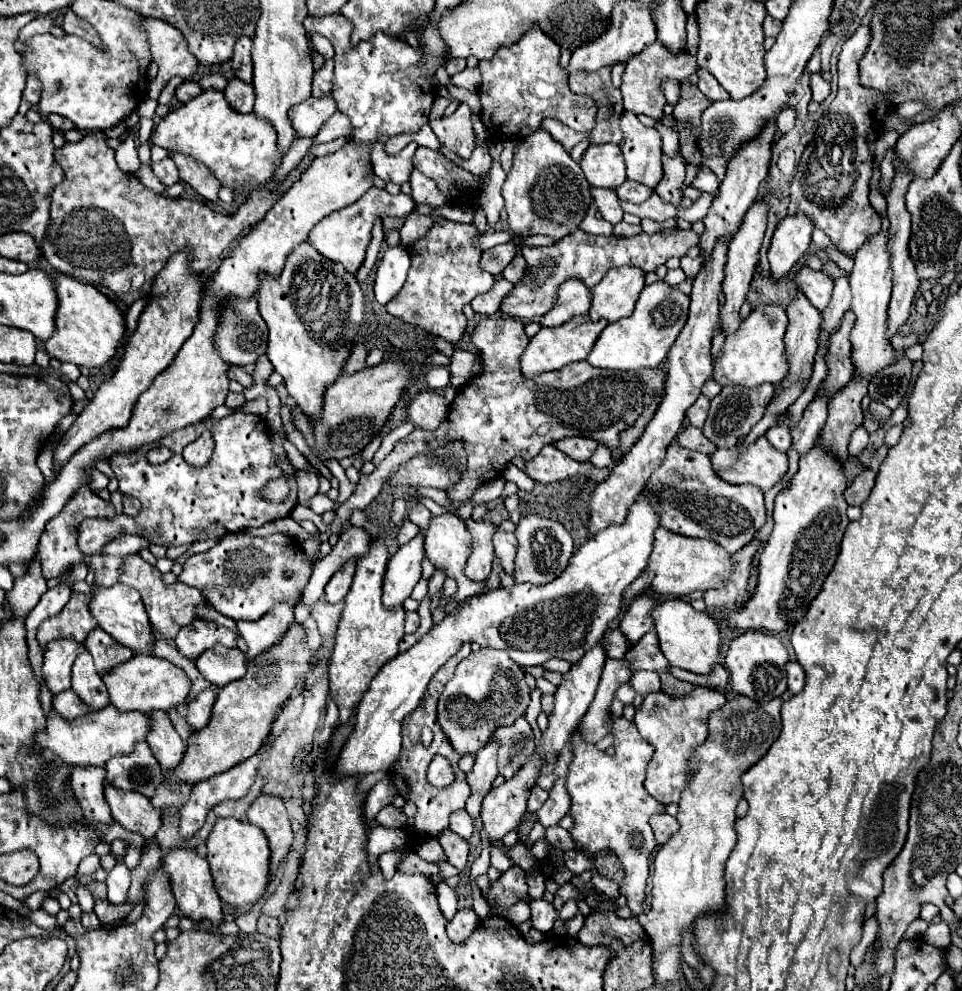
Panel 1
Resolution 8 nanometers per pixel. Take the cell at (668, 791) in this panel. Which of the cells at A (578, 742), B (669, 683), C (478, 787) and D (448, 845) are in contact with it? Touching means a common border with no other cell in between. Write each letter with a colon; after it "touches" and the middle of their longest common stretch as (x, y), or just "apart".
A: touches (647, 765)
B: touches (676, 696)
C: apart
D: apart

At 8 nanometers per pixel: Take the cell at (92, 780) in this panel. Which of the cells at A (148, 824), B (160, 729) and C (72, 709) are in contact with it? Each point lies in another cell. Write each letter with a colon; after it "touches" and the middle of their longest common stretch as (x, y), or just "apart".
A: touches (107, 802)
B: apart
C: apart

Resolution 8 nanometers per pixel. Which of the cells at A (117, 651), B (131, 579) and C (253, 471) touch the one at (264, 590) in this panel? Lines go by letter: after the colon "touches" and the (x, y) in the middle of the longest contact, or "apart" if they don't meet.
A: apart
B: touches (194, 587)
C: touches (229, 533)

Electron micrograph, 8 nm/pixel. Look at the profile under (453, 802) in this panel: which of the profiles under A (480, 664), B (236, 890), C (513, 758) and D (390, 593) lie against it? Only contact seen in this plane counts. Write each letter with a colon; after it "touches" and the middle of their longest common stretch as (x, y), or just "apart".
A: touches (437, 708)
B: apart
C: apart
D: apart

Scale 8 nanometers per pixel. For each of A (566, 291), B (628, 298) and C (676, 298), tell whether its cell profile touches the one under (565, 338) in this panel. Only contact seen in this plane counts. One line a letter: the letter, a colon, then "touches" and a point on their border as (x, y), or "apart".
A: touches (565, 322)
B: touches (597, 319)
C: touches (596, 340)

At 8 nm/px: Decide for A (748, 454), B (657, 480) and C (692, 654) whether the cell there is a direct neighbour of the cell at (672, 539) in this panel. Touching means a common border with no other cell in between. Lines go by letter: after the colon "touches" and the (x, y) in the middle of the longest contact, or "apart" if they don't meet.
A: apart
B: touches (697, 537)
C: touches (671, 596)

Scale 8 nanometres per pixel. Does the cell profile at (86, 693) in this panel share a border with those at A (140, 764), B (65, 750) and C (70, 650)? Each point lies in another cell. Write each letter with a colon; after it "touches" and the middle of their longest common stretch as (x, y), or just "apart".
A: apart
B: touches (100, 710)
C: touches (72, 666)

